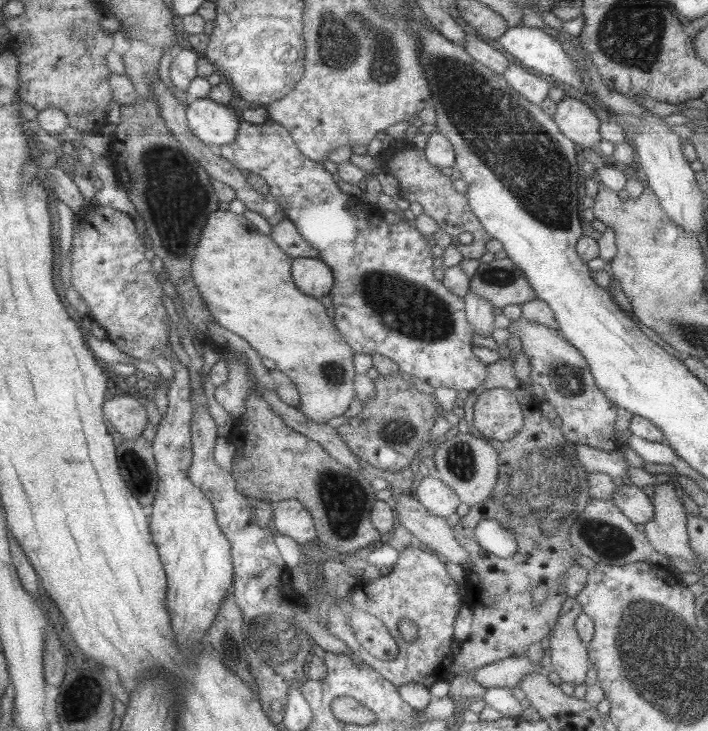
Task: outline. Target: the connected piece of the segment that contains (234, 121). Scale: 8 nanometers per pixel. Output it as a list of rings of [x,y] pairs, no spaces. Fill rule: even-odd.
[[[207,97],[189,99],[185,116],[191,132],[203,144],[210,145],[215,149],[235,138],[240,123],[233,109]]]

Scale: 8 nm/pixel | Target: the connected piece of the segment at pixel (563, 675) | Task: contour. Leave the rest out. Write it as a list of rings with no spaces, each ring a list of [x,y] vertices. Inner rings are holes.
[[[567,597],[555,624],[548,632],[550,671],[579,691],[583,688],[585,672],[590,666],[587,663],[587,645],[578,637],[574,625],[574,620],[581,612],[580,604],[574,598]]]

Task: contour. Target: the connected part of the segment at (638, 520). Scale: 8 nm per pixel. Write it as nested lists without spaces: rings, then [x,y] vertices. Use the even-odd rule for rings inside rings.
[[[625,482],[616,486],[610,501],[635,525],[643,525],[652,519],[653,505],[641,488]]]

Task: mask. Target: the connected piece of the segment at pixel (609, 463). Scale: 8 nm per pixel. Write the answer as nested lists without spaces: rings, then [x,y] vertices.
[[[576,444],[574,447],[576,460],[585,472],[602,472],[613,479],[619,477],[625,480],[627,463],[623,460],[620,448],[609,453],[584,444]]]

